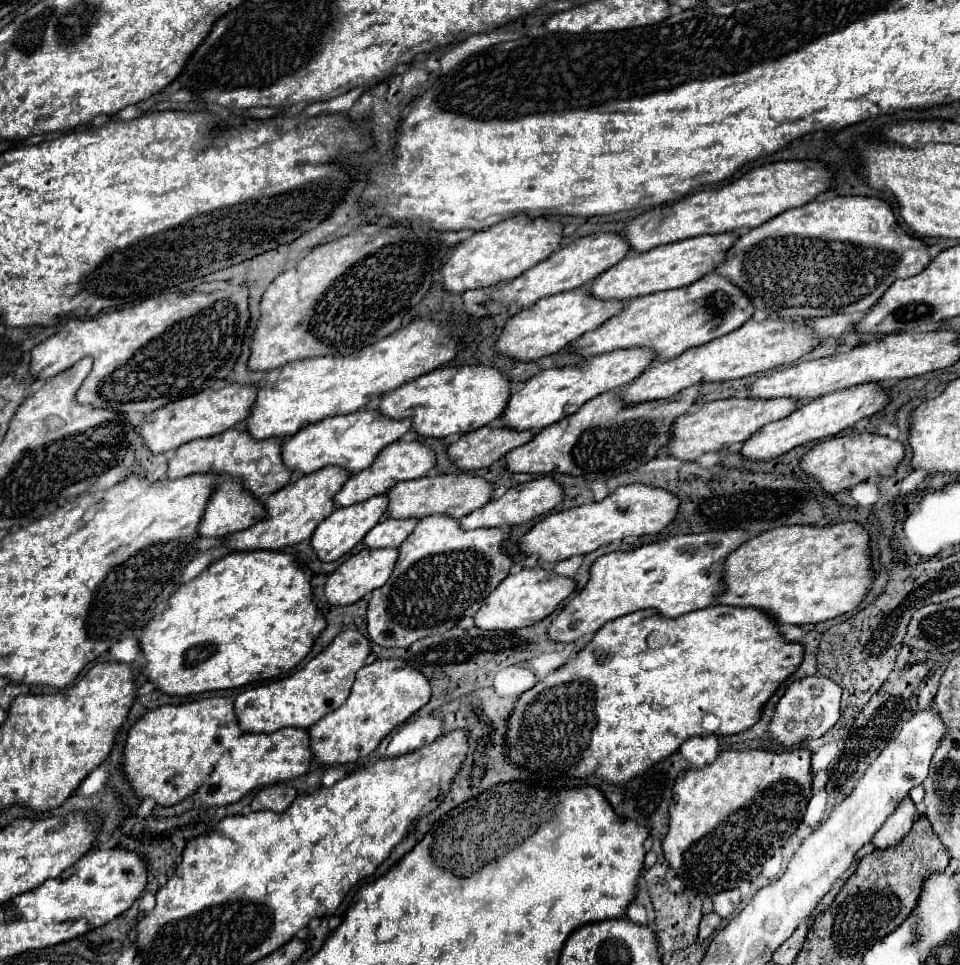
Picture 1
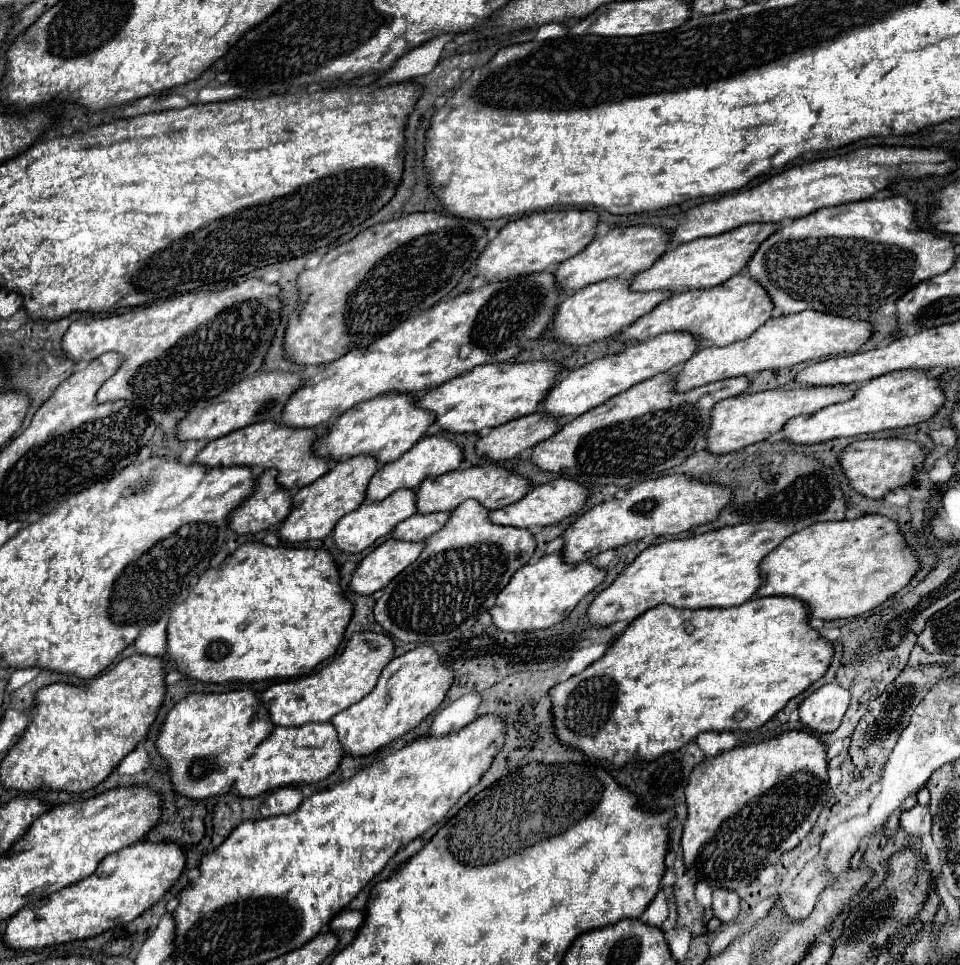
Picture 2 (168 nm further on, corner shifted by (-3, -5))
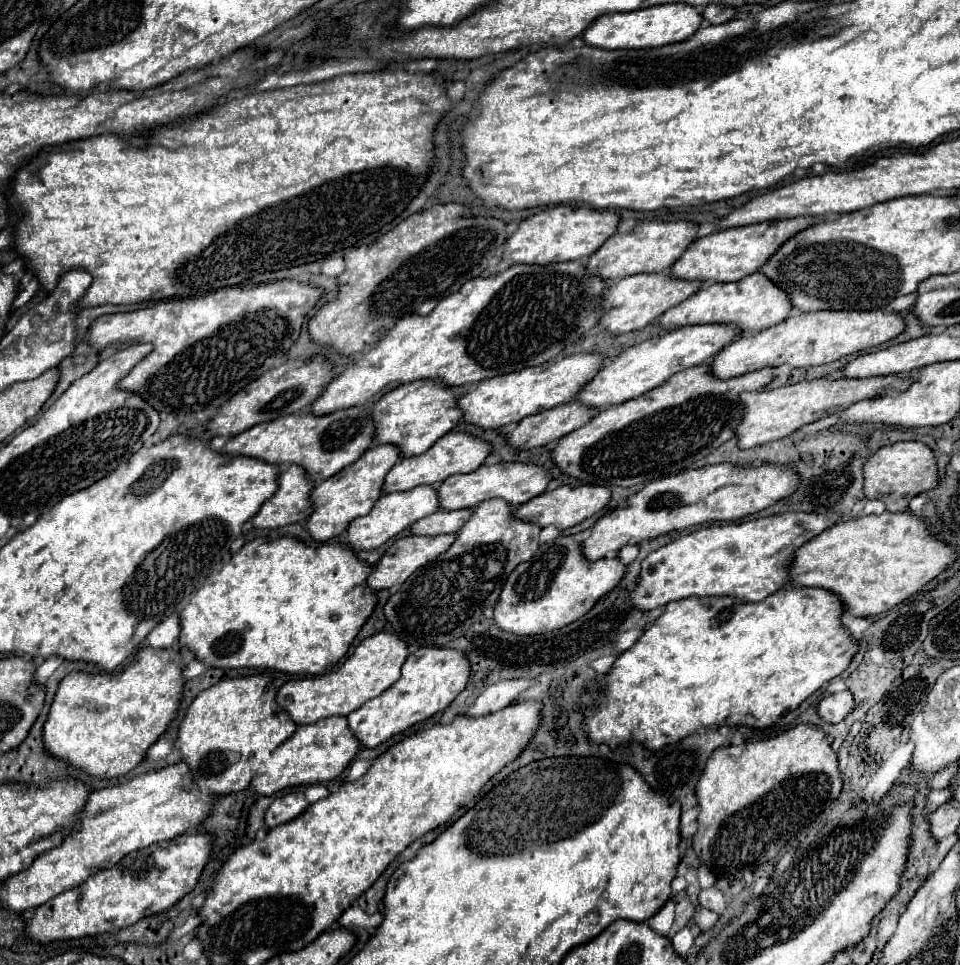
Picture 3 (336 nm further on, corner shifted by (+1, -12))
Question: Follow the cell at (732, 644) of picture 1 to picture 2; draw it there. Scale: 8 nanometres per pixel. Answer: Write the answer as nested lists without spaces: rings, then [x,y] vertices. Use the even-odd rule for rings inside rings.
[[[760,597],[760,599],[752,599],[738,607],[730,607],[730,609],[674,609],[672,605],[658,605],[650,611],[646,611],[644,615],[640,615],[638,619],[634,619],[634,623],[616,639],[616,643],[606,651],[606,655],[602,659],[592,663],[580,675],[574,675],[572,679],[558,683],[550,691],[550,697],[554,703],[552,711],[554,711],[556,733],[558,733],[560,741],[564,741],[566,745],[578,747],[580,751],[584,751],[590,757],[606,759],[606,761],[614,763],[616,767],[622,767],[622,765],[634,763],[634,761],[654,761],[662,753],[680,749],[682,745],[686,745],[690,739],[696,739],[698,733],[704,733],[704,731],[724,731],[724,729],[726,731],[738,731],[738,729],[752,731],[752,729],[762,727],[780,709],[784,709],[784,705],[790,699],[804,693],[814,681],[818,681],[826,675],[832,655],[834,655],[832,643],[808,625],[806,607],[800,601],[794,601],[794,597]]]

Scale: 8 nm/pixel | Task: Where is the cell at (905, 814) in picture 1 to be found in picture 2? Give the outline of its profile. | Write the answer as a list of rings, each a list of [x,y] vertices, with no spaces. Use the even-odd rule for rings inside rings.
[[[916,805],[908,811],[902,813],[900,817],[900,827],[904,831],[908,831],[910,835],[930,835],[932,829],[932,817],[930,817],[930,809],[924,805]]]

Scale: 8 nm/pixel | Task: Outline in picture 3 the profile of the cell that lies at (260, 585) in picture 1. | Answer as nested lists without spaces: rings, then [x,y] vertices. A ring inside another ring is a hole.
[[[292,536],[276,540],[254,538],[222,570],[212,572],[180,612],[178,642],[212,668],[258,668],[304,676],[332,672],[376,606],[376,594],[366,588],[366,576],[370,572],[372,568],[368,564],[340,544],[320,544],[314,548]]]

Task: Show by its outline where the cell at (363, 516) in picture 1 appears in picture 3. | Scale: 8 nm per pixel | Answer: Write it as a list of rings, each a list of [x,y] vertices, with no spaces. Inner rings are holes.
[[[418,486],[418,488],[408,490],[408,492],[384,494],[374,504],[370,514],[366,514],[362,518],[356,518],[356,520],[352,520],[348,524],[348,528],[346,528],[348,546],[354,548],[354,550],[372,550],[372,548],[378,548],[384,542],[388,542],[392,536],[396,536],[398,532],[406,530],[416,520],[420,520],[424,516],[430,516],[436,510],[438,510],[438,498],[436,498],[436,488],[432,488],[432,486]]]

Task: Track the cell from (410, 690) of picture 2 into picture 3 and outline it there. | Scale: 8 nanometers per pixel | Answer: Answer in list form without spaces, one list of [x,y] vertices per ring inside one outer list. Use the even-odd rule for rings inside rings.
[[[420,648],[406,658],[402,676],[396,684],[346,716],[348,728],[358,738],[362,748],[376,748],[392,736],[444,710],[464,690],[468,676],[470,664],[464,654],[446,648]]]

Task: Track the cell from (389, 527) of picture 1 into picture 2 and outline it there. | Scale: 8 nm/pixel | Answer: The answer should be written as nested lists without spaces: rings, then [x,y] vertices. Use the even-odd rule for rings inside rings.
[[[446,511],[430,513],[430,515],[416,513],[416,515],[408,517],[406,521],[398,523],[396,529],[392,531],[392,537],[402,539],[402,541],[422,541],[422,539],[438,533],[438,529],[442,529],[442,525],[446,525],[448,519],[450,519],[450,513],[446,513]]]

